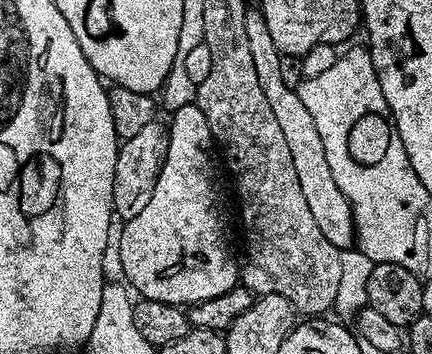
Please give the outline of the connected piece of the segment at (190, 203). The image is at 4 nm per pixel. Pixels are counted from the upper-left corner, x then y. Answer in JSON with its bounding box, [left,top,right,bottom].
[117,103,239,306]

